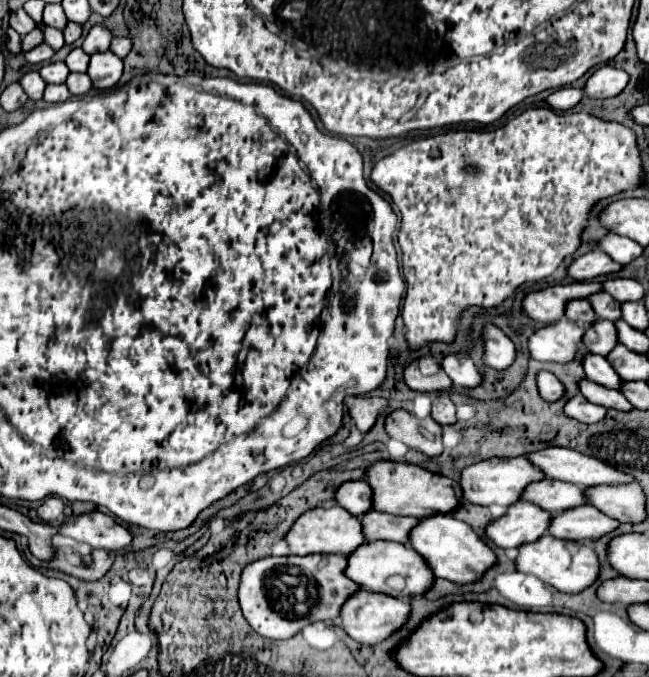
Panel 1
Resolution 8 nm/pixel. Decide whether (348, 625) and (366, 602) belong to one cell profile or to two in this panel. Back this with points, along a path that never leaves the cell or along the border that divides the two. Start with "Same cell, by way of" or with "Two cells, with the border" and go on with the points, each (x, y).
Same cell, by way of (349, 616)

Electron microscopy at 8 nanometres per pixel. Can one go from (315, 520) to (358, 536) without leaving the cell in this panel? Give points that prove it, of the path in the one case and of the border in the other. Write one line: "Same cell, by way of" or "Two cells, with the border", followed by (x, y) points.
Same cell, by way of (335, 537)

